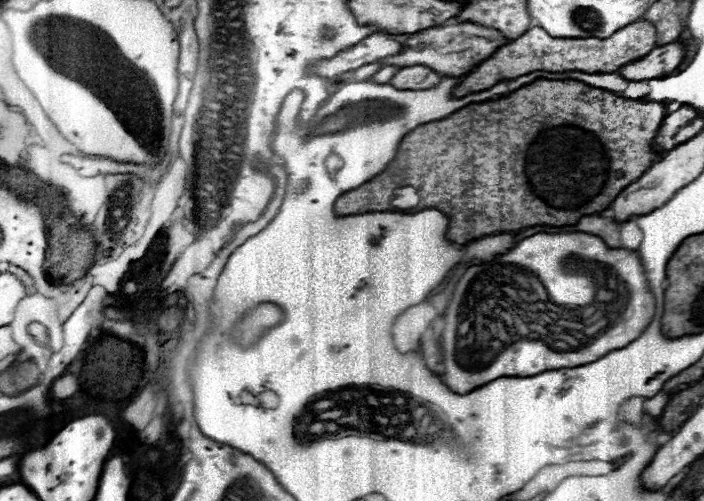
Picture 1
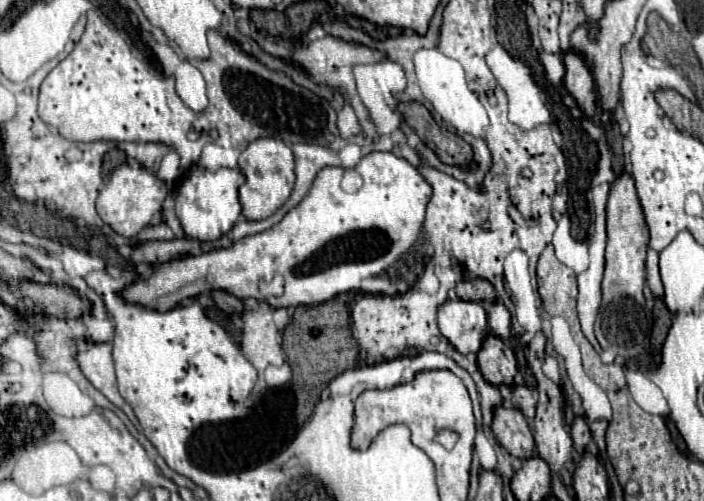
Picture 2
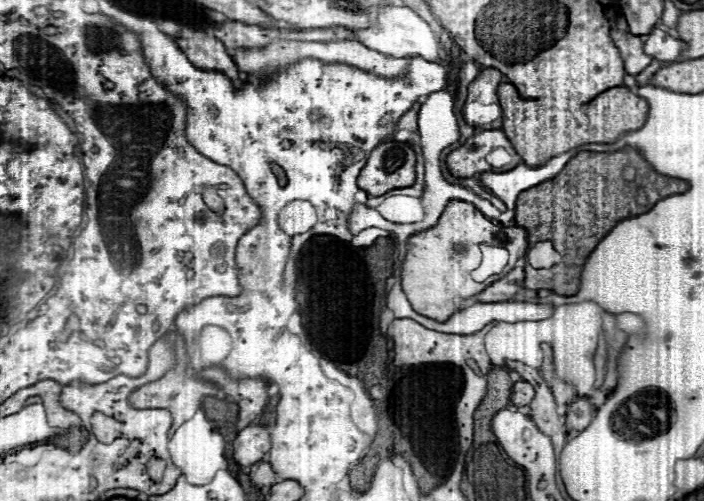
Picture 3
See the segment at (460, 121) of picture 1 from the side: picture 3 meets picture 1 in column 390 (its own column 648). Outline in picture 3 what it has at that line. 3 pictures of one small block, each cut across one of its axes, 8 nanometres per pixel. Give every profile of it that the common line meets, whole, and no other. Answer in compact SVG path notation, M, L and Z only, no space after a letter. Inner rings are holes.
M628 146L618 152L578 152L554 180L524 190L516 202L516 226L528 230L530 248L538 242L552 242L556 252L562 256L560 264L552 266L550 270L526 266L524 286L534 290L546 288L562 296L574 296L580 288L580 274L586 258L598 246L598 242L618 222L642 214L642 206L634 202L634 190L638 188L648 192L648 202L652 206L666 196L686 192L688 182L656 172L636 148ZM626 166L636 170L636 178L630 184L622 176Z

